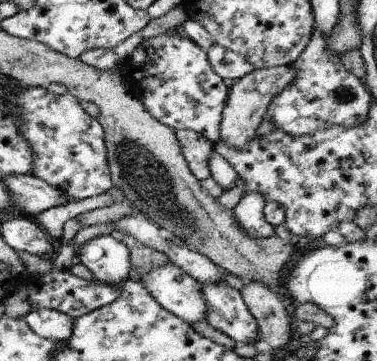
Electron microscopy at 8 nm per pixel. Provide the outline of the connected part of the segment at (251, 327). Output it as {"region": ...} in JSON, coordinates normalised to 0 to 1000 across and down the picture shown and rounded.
{"region":[[[597,784],[533,787],[549,892],[623,947],[666,953],[684,934],[684,898],[650,848],[639,806]]]}

